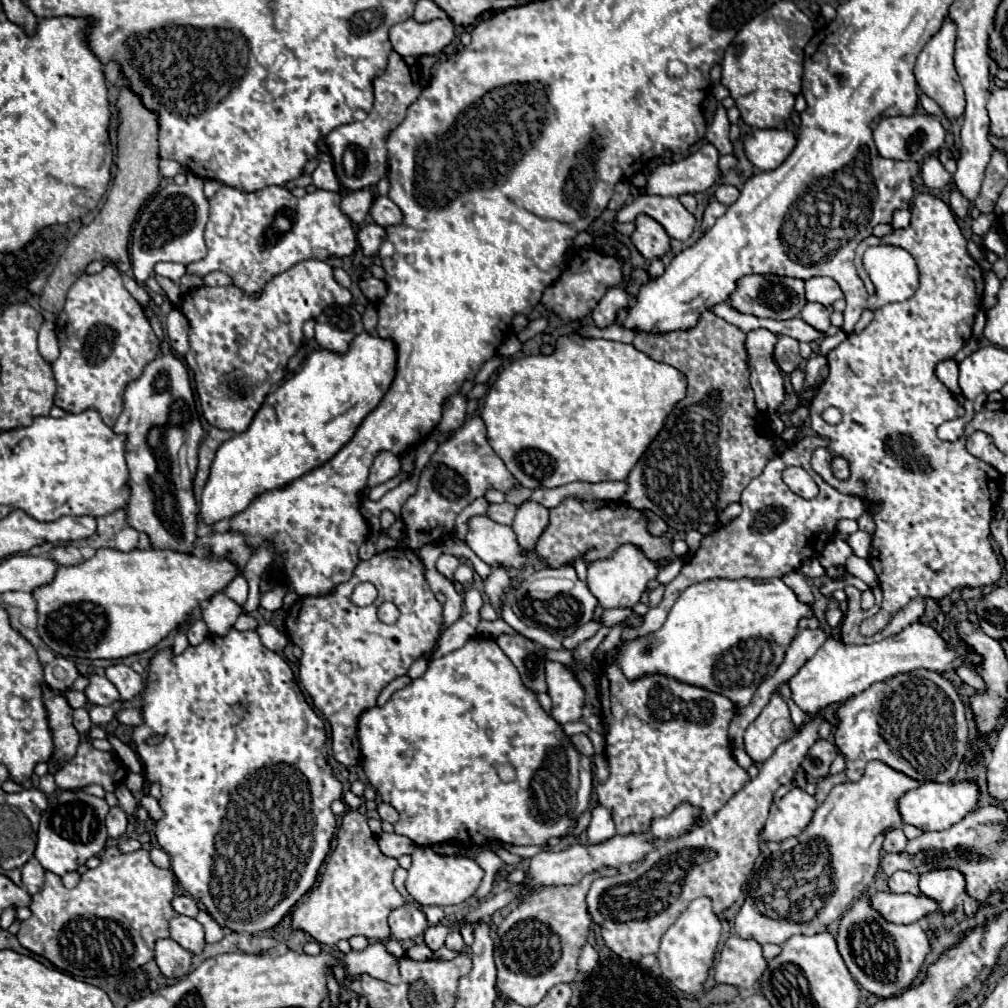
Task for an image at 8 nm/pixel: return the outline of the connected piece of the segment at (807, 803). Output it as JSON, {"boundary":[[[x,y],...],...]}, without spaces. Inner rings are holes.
{"boundary":[[[794,787],[780,801],[772,803],[768,821],[762,829],[762,839],[780,843],[784,839],[800,835],[812,821],[816,807],[818,801],[812,795],[808,795],[800,787]]]}

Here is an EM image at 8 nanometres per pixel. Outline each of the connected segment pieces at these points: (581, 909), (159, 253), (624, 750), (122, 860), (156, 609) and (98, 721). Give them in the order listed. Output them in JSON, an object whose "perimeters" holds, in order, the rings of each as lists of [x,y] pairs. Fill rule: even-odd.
{"perimeters":[[[[602,869],[600,873],[586,875],[578,885],[574,887],[546,887],[542,891],[536,891],[528,895],[522,903],[518,903],[498,925],[496,929],[496,939],[494,939],[494,959],[496,959],[496,969],[498,969],[498,991],[516,1001],[518,1005],[524,1007],[534,1007],[538,1005],[544,995],[558,983],[572,983],[576,973],[578,973],[578,957],[582,953],[582,947],[588,943],[588,929],[590,929],[590,913],[586,909],[586,893],[590,889],[590,883],[596,877],[604,875],[616,875],[616,869]]],[[[188,171],[188,181],[184,185],[170,183],[160,189],[148,205],[142,209],[138,223],[132,231],[132,271],[138,283],[144,283],[154,265],[160,261],[174,261],[174,263],[194,263],[204,259],[206,245],[204,245],[204,227],[208,223],[210,207],[208,199],[202,193],[202,179]]],[[[610,657],[598,671],[598,693],[602,701],[602,719],[608,725],[608,733],[604,737],[604,755],[610,765],[610,777],[604,783],[596,785],[596,793],[598,803],[612,809],[618,835],[644,831],[652,819],[668,815],[682,801],[690,801],[692,805],[702,809],[704,817],[712,817],[718,809],[722,809],[728,803],[728,799],[734,793],[738,793],[750,781],[748,773],[740,769],[732,757],[728,725],[736,713],[736,705],[728,697],[716,695],[714,691],[708,691],[704,687],[680,683],[678,679],[668,679],[666,675],[644,675],[644,679],[628,681],[614,657]],[[648,695],[668,695],[668,719],[640,719],[642,713],[654,713],[654,703],[644,701],[648,699]]],[[[106,847],[100,859],[102,863],[96,869],[88,869],[74,889],[66,889],[62,879],[48,871],[42,891],[32,897],[32,917],[20,923],[16,935],[20,945],[30,953],[48,959],[54,967],[78,979],[120,975],[152,961],[154,943],[170,937],[170,919],[176,915],[176,911],[172,911],[172,899],[176,897],[174,875],[170,869],[154,867],[146,849],[122,853],[118,847]]],[[[98,549],[96,555],[76,567],[58,567],[52,583],[38,587],[32,595],[38,603],[38,635],[62,657],[82,659],[122,659],[156,647],[168,633],[182,625],[200,601],[226,589],[240,573],[238,563],[230,557],[196,555],[168,549],[134,549],[128,553],[116,549]]],[[[118,700],[110,706],[98,706],[94,705],[89,710],[89,716],[94,725],[105,725],[109,723],[122,708],[123,702]]]]}

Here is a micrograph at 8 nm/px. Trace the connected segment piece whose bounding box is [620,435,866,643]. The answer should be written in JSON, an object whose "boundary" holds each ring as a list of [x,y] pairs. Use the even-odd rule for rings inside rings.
{"boundary":[[[818,435],[802,437],[794,445],[790,445],[782,455],[766,463],[766,469],[762,471],[762,475],[752,479],[750,485],[742,491],[740,503],[744,503],[744,511],[736,519],[732,519],[728,525],[718,527],[718,531],[702,537],[694,557],[688,559],[680,575],[666,585],[662,603],[650,609],[642,617],[644,621],[640,627],[624,627],[620,643],[628,643],[628,639],[638,639],[640,635],[650,635],[652,631],[658,631],[664,619],[668,617],[668,611],[672,609],[674,601],[680,597],[680,593],[686,587],[694,583],[708,581],[712,577],[768,579],[768,577],[782,577],[790,573],[792,569],[798,569],[804,559],[816,557],[820,545],[832,539],[838,519],[858,519],[866,511],[866,503],[860,497],[838,493],[818,473],[812,471],[810,455],[816,447],[822,445],[820,441],[824,439],[820,439]],[[788,467],[802,467],[812,475],[812,479],[820,487],[820,493],[816,499],[806,501],[786,487],[786,483],[782,481],[782,471]]]}

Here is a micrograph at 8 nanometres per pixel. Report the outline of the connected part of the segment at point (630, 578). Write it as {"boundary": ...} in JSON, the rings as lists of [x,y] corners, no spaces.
{"boundary":[[[622,545],[616,549],[612,559],[606,561],[594,561],[588,567],[588,589],[598,599],[598,605],[602,609],[618,609],[618,607],[634,607],[642,593],[648,587],[648,581],[654,581],[658,575],[658,567],[654,561],[648,561],[638,547],[634,545]]]}

